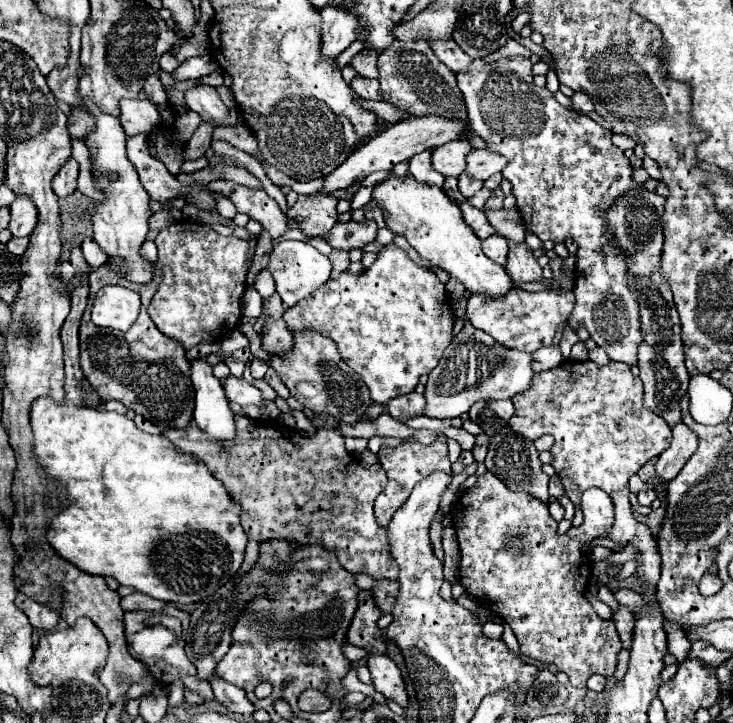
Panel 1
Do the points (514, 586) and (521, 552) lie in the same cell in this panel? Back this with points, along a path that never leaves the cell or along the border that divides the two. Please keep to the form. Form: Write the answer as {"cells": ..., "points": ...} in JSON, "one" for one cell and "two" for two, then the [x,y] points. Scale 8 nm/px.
{"cells":"one","points":[[510,581]]}

